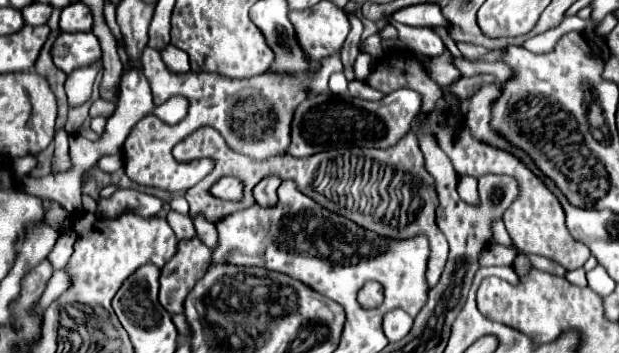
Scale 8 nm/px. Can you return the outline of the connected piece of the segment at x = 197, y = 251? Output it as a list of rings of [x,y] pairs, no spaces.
[[[197,237],[179,241],[177,255],[165,263],[159,277],[159,301],[169,313],[183,313],[183,301],[211,263],[211,249]]]

